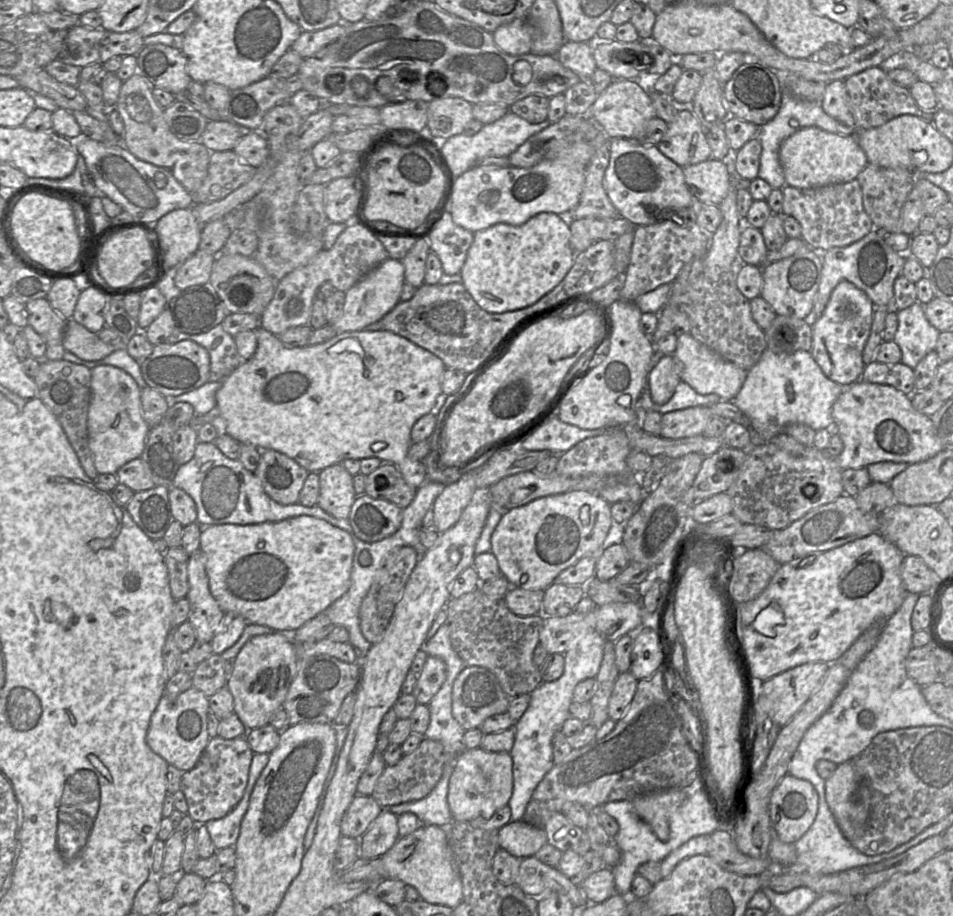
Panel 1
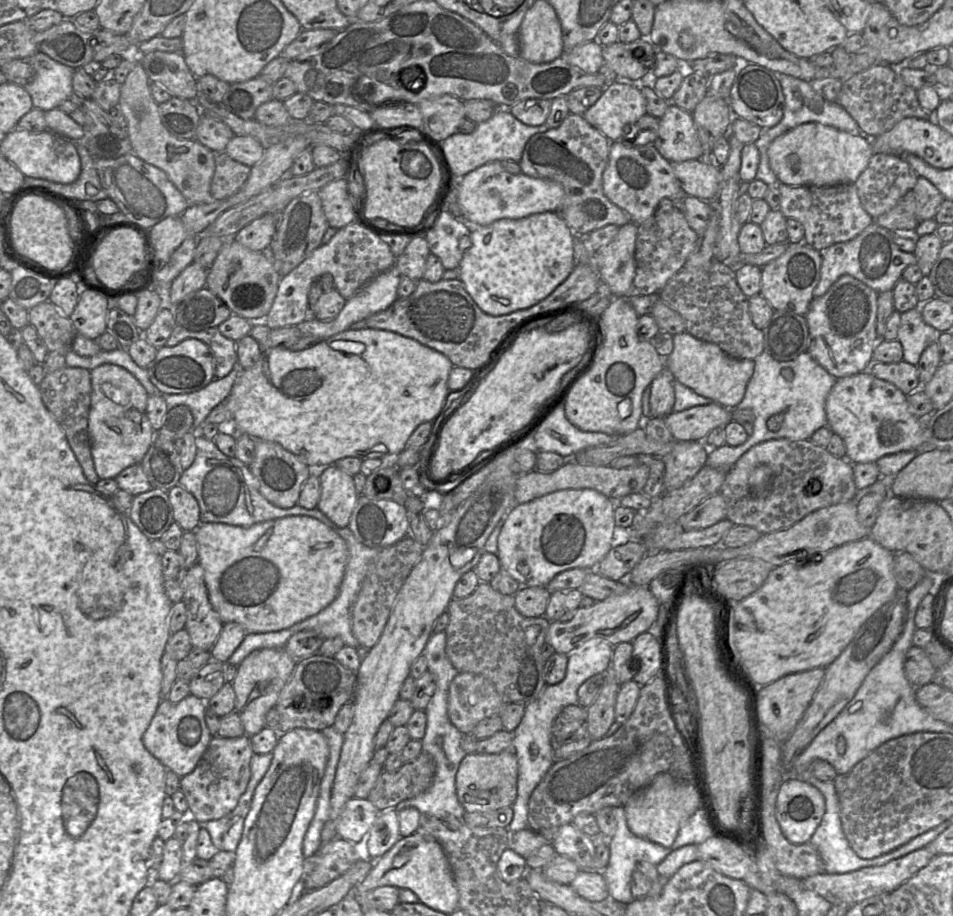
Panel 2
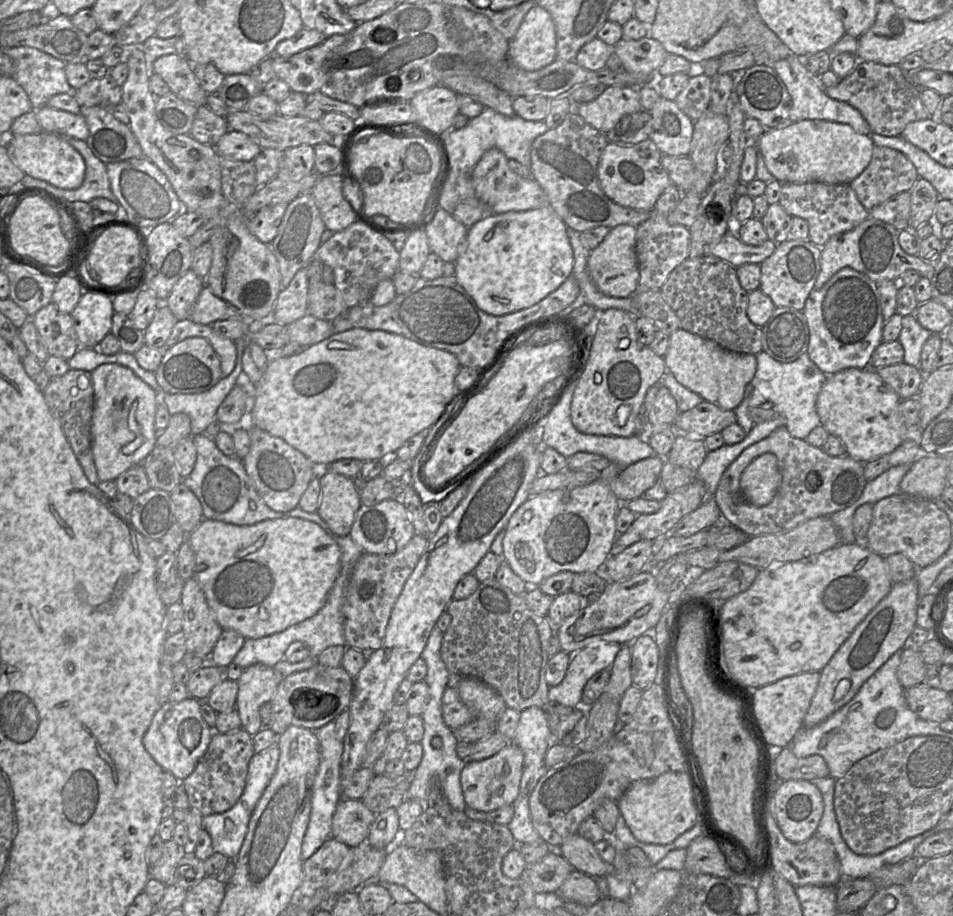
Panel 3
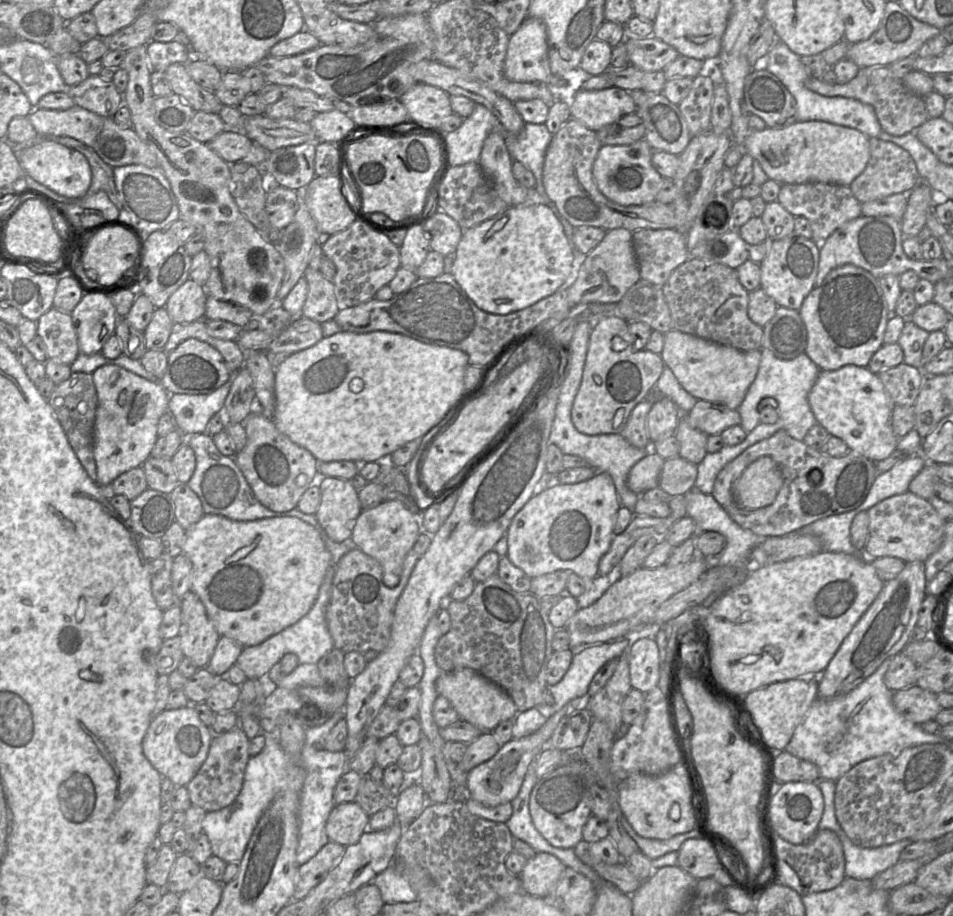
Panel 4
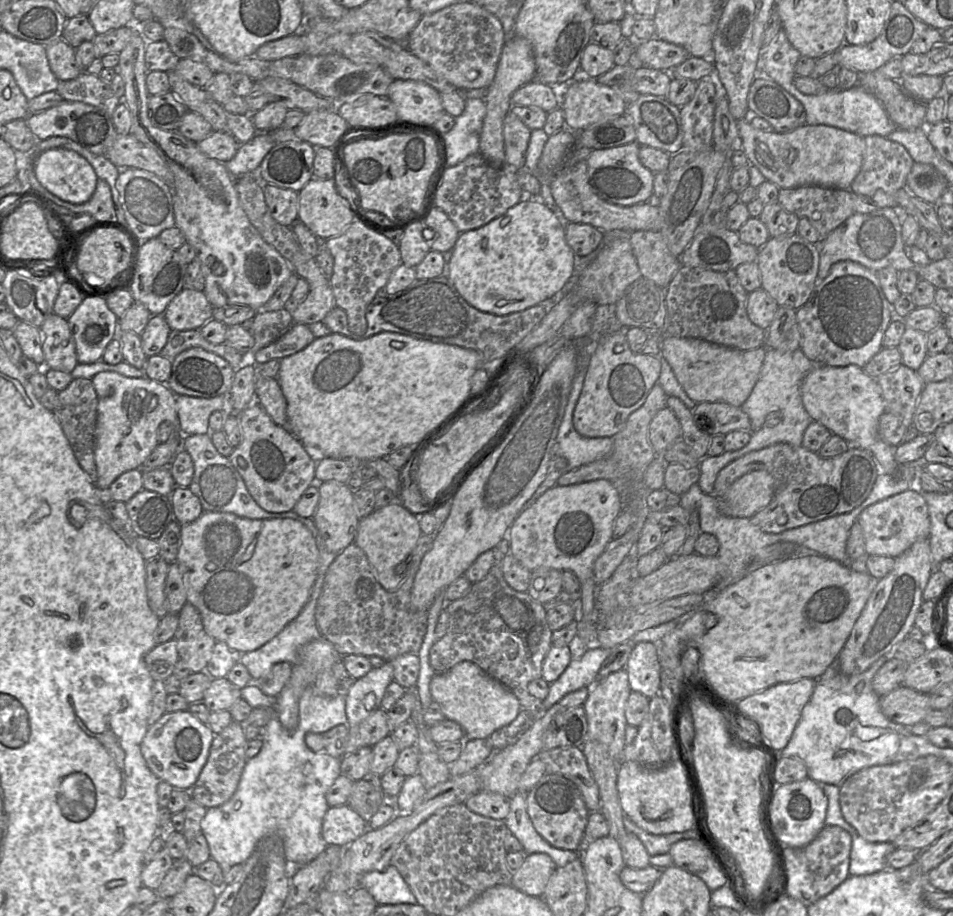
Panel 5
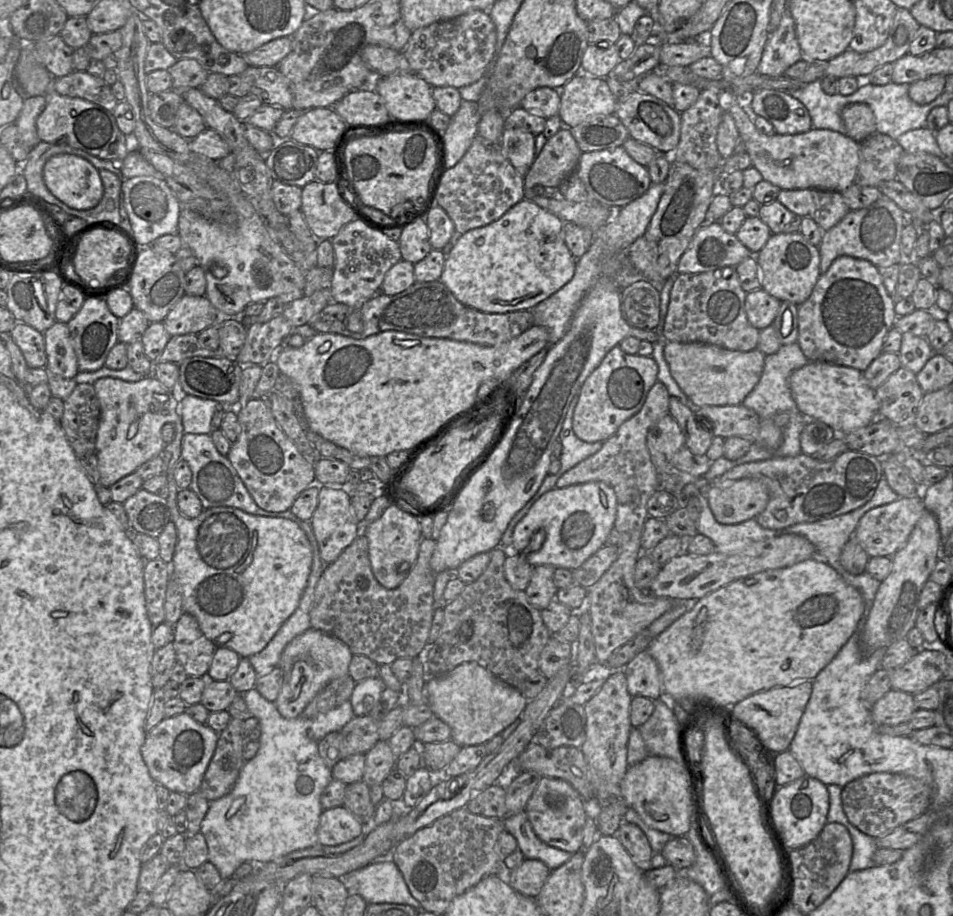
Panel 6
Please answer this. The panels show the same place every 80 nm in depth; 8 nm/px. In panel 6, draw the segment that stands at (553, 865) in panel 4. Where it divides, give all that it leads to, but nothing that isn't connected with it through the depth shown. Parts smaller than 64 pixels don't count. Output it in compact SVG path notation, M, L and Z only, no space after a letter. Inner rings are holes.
M527 859L508 873L509 885L518 893L536 898L551 870L540 860Z

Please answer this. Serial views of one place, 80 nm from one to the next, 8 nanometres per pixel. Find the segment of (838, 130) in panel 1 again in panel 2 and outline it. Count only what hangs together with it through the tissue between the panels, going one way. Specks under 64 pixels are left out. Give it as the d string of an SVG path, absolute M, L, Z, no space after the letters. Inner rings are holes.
M774 72L776 78L779 80L784 94L784 111L783 117L778 124L770 128L762 128L759 138L755 145L759 151L760 159L758 169L756 172L756 179L763 181L768 186L776 186L778 179L770 168L768 160L768 147L770 143L778 136L797 127L800 124L807 122L818 122L823 125L832 126L839 130L850 132L852 134L862 134L857 122L850 116L850 114L837 102L830 102L826 100L815 83L810 83L805 80L795 78L793 76Z

